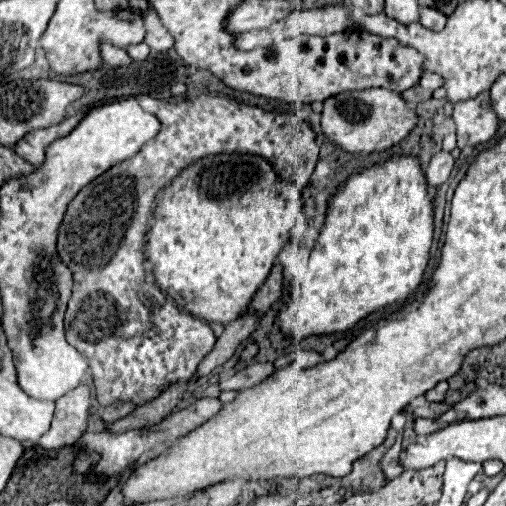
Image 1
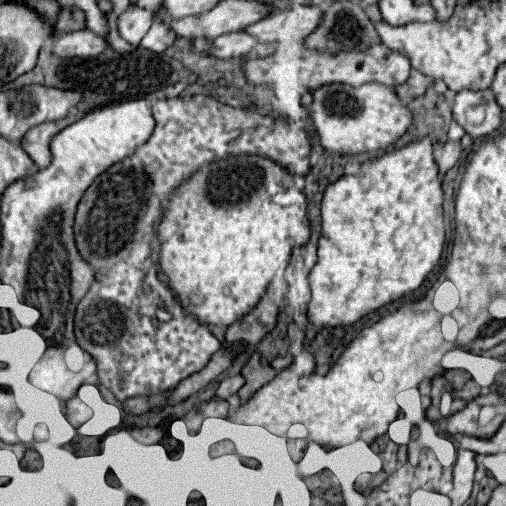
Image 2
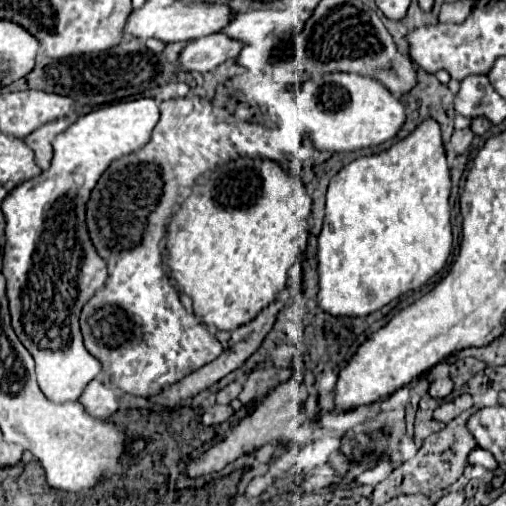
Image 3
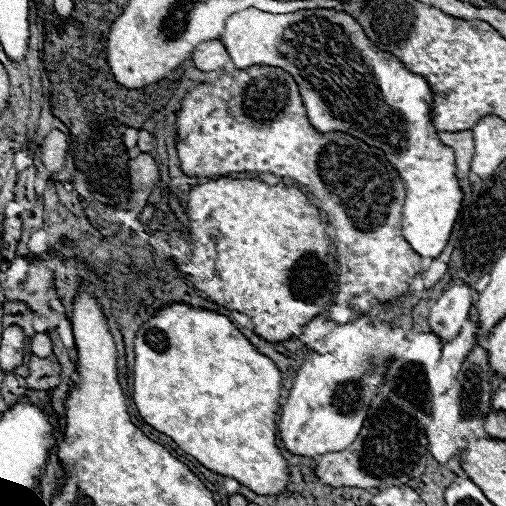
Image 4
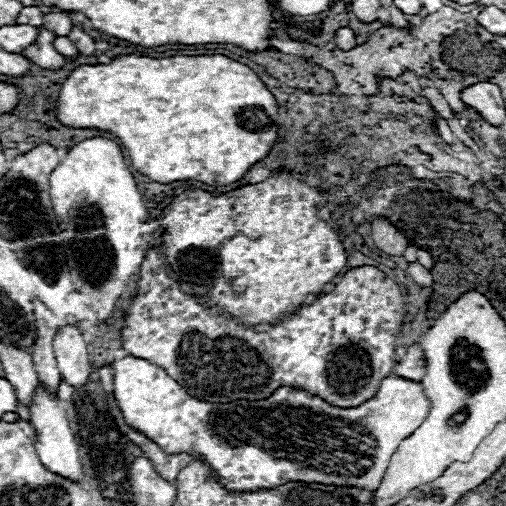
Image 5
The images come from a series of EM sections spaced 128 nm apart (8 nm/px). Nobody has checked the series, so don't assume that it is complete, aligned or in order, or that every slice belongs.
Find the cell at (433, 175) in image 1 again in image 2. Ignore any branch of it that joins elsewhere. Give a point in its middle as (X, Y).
(449, 158)

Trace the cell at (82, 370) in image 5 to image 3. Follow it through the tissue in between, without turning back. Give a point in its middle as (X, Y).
(203, 55)

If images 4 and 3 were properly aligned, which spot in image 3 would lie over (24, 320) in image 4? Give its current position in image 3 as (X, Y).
(434, 408)

